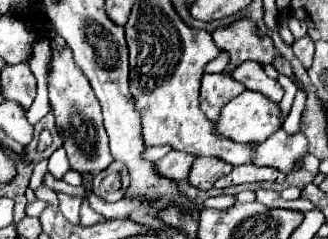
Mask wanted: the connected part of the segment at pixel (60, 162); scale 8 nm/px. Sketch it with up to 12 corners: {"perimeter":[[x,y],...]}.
{"perimeter":[[64,153],[50,155],[48,171],[62,179],[70,165]]}

